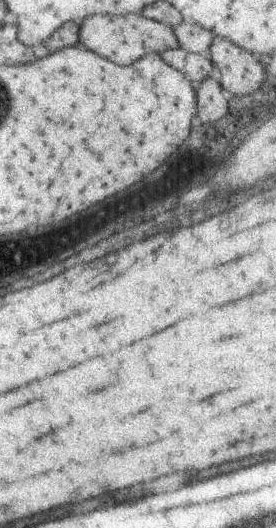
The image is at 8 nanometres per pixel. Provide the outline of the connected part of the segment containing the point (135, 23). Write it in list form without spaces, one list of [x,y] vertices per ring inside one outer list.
[[[90,16],[80,26],[80,42],[108,60],[128,66],[132,60],[142,58],[148,52],[162,54],[168,48],[176,48],[178,40],[170,28],[144,16]]]

